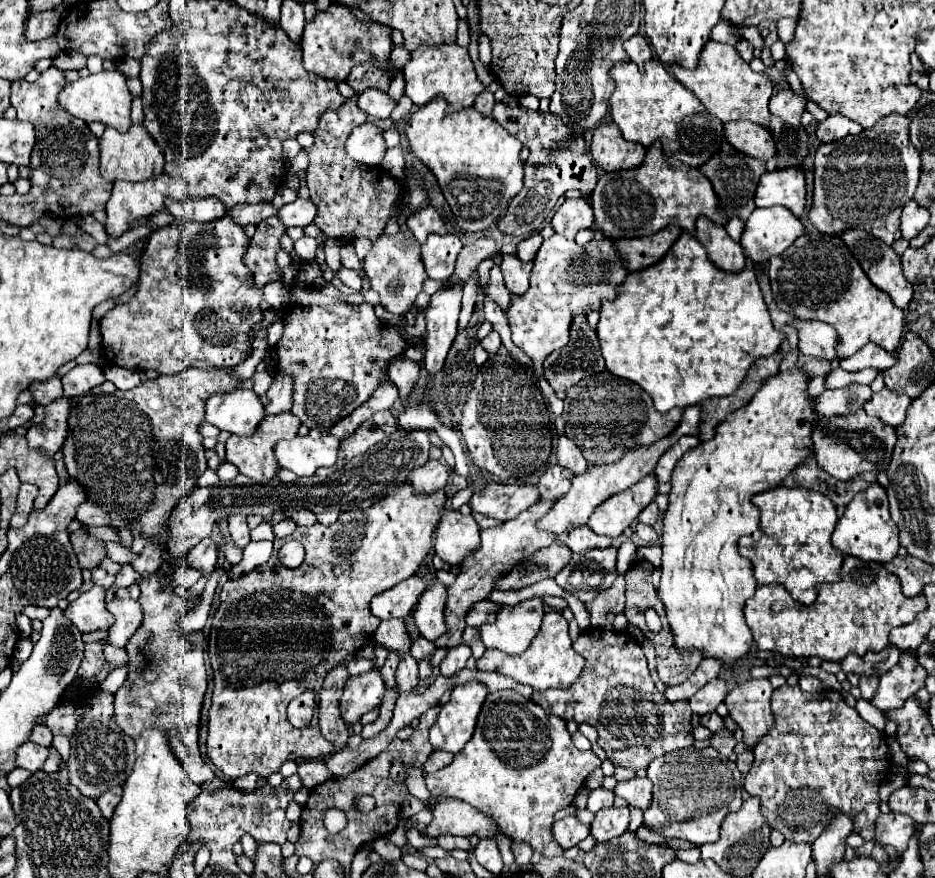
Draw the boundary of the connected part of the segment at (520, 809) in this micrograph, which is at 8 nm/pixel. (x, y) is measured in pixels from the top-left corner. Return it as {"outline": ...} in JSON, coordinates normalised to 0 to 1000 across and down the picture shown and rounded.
{"outline":[[[540,785],[534,796],[519,796],[510,817],[508,835],[495,851],[495,855],[487,860],[484,869],[472,878],[459,880],[455,890],[461,905],[493,910],[527,931],[527,935],[536,942],[536,946],[540,946],[540,951],[566,960],[570,969],[579,972],[581,976],[596,976],[602,974],[602,967],[591,956],[591,926],[611,917],[617,899],[639,874],[643,874],[643,864],[634,855],[621,855],[613,849],[604,819],[585,812],[581,805],[576,805],[568,796],[561,796],[553,787]]]}

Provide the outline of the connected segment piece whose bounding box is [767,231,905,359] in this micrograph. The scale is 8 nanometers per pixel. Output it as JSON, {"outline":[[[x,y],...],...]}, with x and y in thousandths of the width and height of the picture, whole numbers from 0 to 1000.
{"outline":[[[876,263],[863,265],[852,272],[837,293],[833,290],[822,297],[820,313],[827,338],[837,354],[855,363],[874,363],[893,372],[899,386],[895,393],[895,404],[899,409],[914,404],[927,391],[938,391],[947,400],[961,397],[968,354],[929,320],[897,268],[882,268]]]}

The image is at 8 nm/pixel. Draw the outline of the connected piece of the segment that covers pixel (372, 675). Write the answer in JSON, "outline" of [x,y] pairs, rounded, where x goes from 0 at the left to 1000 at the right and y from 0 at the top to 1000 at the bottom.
{"outline":[[[403,762],[382,771],[373,771],[369,778],[369,792],[363,798],[365,817],[369,819],[369,823],[378,826],[386,819],[388,812],[405,805],[410,789],[412,778]]]}

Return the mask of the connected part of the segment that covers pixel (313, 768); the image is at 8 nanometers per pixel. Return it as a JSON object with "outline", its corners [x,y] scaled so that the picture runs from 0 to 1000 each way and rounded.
{"outline":[[[335,864],[335,867],[326,867],[320,871],[318,876],[318,883],[322,883],[322,890],[328,899],[335,899],[339,896],[341,892],[345,892],[348,887],[354,887],[352,883],[352,876],[348,874],[348,867],[345,864]]]}

